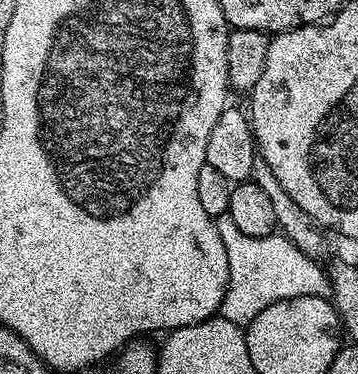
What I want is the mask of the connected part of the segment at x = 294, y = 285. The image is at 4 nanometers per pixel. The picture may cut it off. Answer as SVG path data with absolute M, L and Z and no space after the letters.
M227 215L215 218L215 222L218 227L218 235L222 235L222 247L226 247L226 263L228 264L228 286L218 310L219 316L230 319L230 323L246 327L261 311L270 307L270 303L275 301L291 297L331 298L331 283L325 266L320 266L321 262L317 258L308 257L302 251L298 251L298 247L294 247L294 243L290 243L287 237L283 235L271 237L242 235L242 231L238 231L234 219L230 219Z

